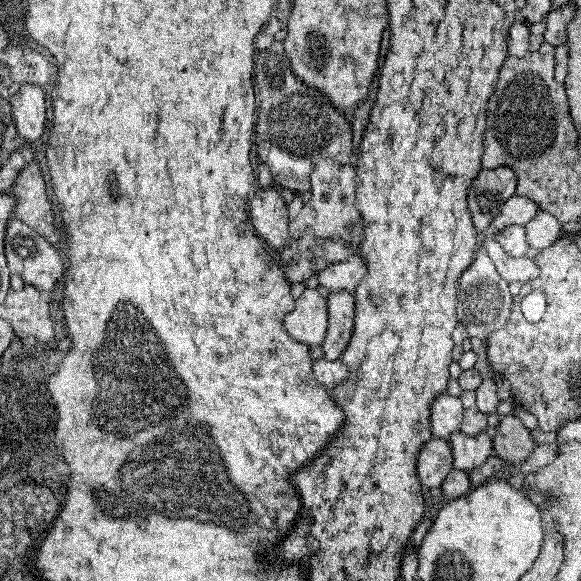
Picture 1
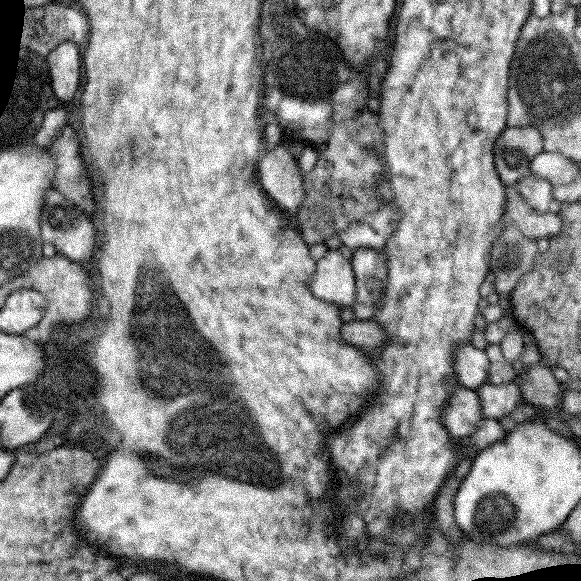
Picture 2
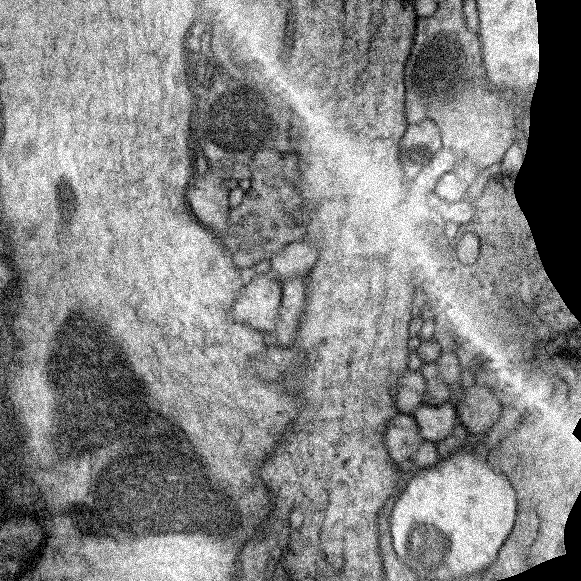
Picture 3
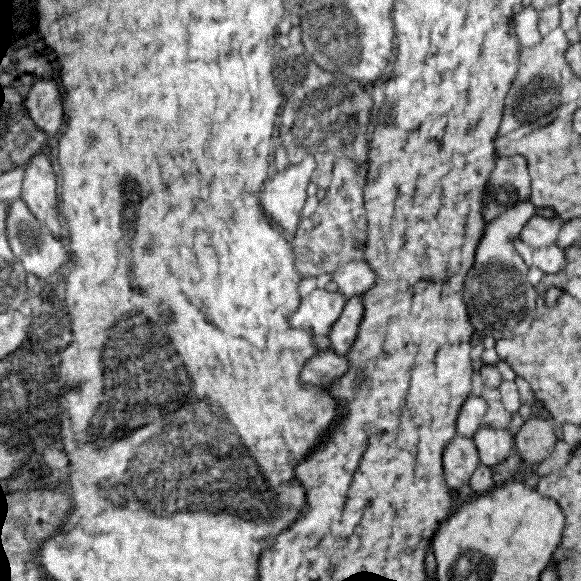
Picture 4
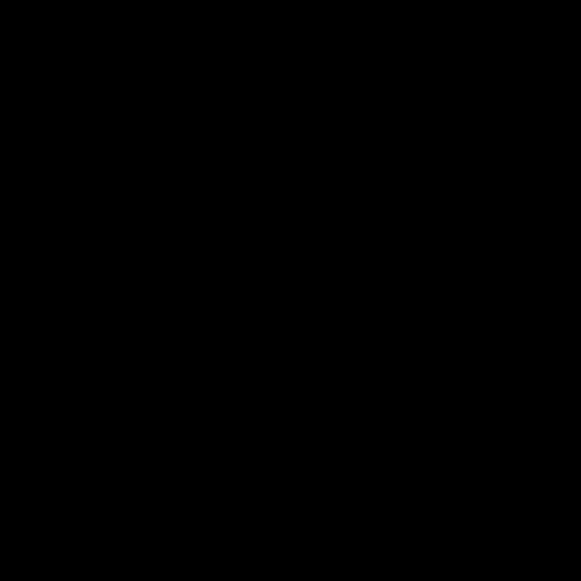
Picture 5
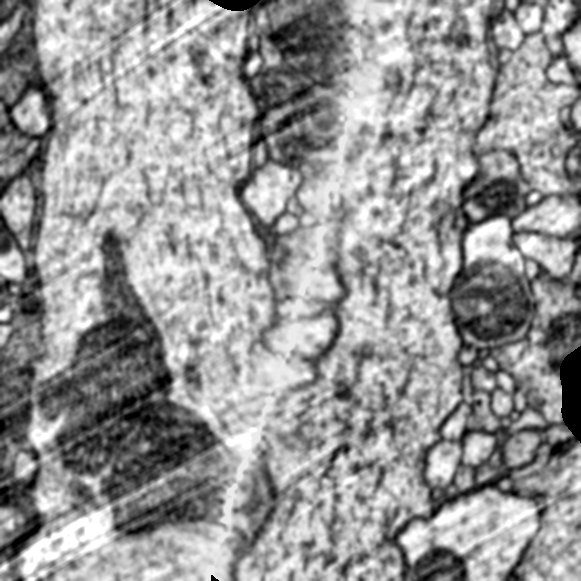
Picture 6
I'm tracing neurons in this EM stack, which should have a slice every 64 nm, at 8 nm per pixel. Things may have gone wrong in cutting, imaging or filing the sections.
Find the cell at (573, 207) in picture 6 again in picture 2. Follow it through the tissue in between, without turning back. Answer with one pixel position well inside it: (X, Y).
(535, 191)

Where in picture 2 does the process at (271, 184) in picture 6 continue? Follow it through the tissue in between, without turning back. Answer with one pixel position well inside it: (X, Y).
(281, 179)

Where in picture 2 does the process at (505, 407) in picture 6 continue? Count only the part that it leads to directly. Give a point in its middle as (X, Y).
(511, 345)

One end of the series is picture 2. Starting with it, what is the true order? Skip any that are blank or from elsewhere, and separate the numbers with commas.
2, 1, 3, 4, 6

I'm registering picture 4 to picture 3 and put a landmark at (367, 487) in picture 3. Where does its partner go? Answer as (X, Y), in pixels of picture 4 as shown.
(416, 508)

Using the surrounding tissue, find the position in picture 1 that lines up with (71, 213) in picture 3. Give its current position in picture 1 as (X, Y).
(119, 208)

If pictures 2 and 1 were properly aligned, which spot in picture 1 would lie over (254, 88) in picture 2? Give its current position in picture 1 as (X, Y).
(245, 134)

